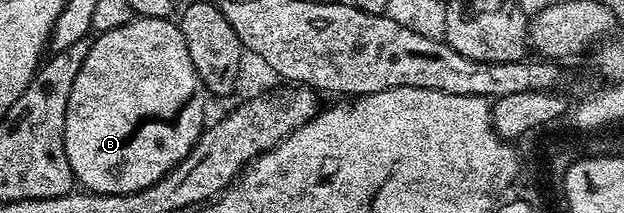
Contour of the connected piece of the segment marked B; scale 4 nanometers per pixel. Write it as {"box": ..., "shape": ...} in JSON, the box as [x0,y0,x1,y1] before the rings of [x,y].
{"box":[65,17,207,194],"shape":[[[134,17],[123,28],[115,28],[106,34],[97,34],[92,39],[87,56],[83,60],[83,68],[79,68],[79,76],[75,76],[75,85],[71,87],[71,100],[67,100],[67,120],[65,121],[65,147],[67,160],[71,164],[71,172],[78,183],[81,182],[86,191],[94,194],[134,194],[154,186],[170,170],[174,170],[183,159],[193,151],[193,146],[201,139],[206,129],[205,98],[207,91],[201,82],[199,72],[195,72],[195,64],[191,64],[191,56],[187,52],[187,40],[183,40],[183,32],[176,21],[168,18]]]}

